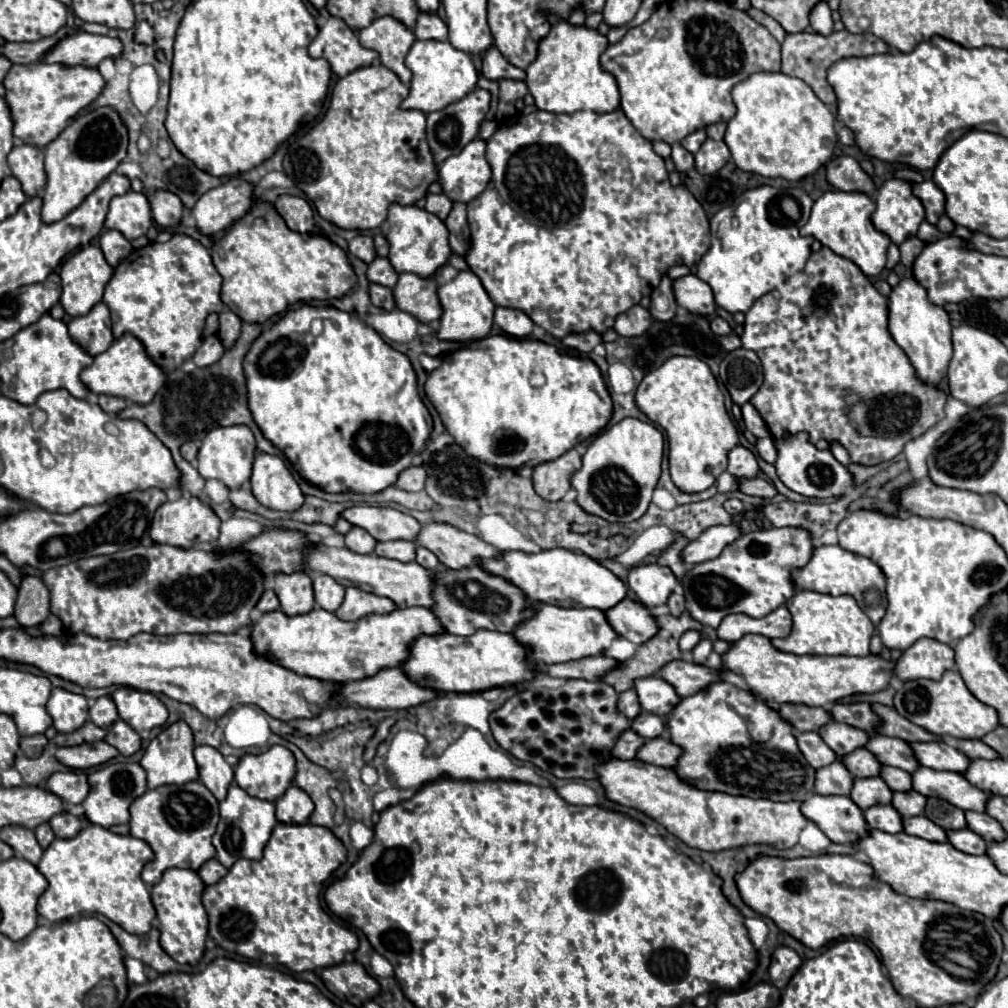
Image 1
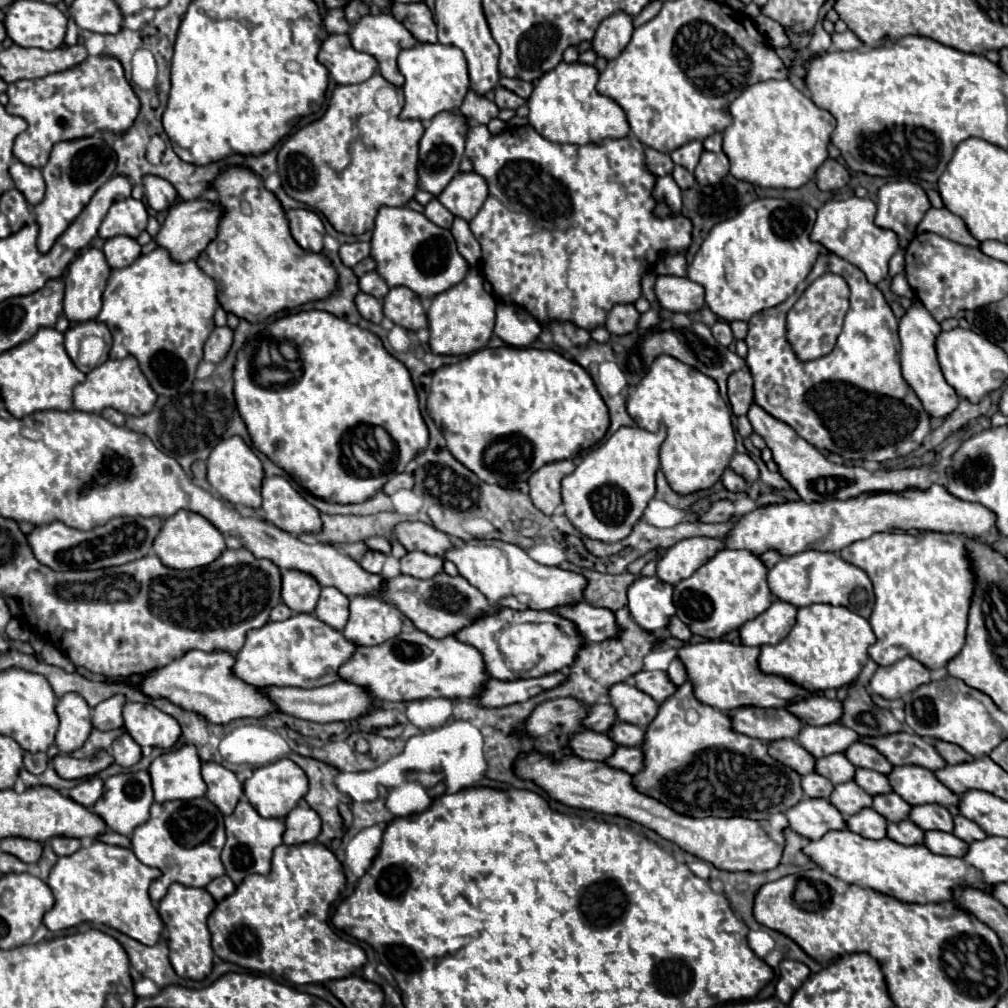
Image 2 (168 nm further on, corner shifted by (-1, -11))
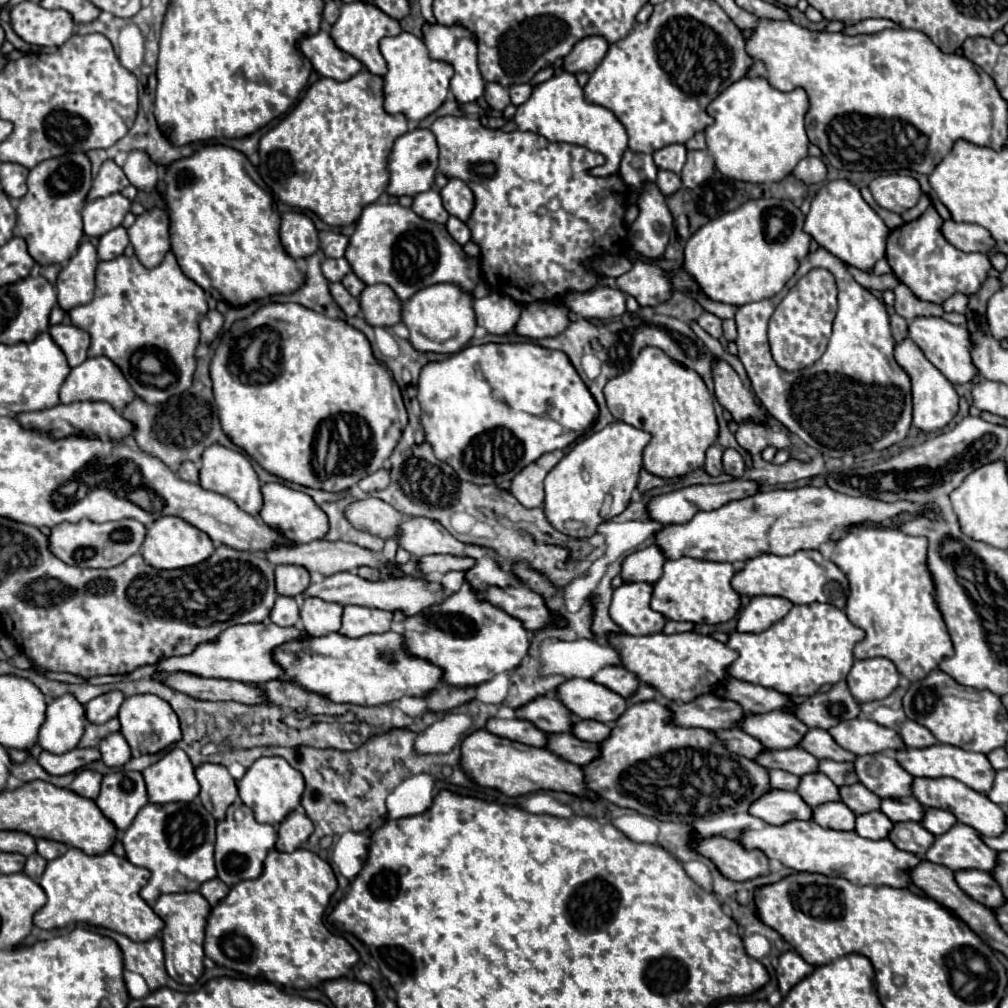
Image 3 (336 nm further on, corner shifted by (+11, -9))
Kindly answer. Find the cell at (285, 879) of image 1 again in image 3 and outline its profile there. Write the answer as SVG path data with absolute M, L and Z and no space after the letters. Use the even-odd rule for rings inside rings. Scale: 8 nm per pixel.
M298 848L290 854L270 850L264 860L262 874L256 880L242 880L232 886L228 896L212 908L206 922L206 956L216 964L250 978L264 978L272 984L300 990L318 986L326 980L342 978L358 962L358 952L342 936L330 934L322 922L324 910L336 888L338 884L330 864L324 862L318 854L304 848Z

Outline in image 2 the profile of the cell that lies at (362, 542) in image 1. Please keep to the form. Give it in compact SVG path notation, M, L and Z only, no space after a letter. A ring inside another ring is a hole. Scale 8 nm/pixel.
M366 552L360 566L370 574L380 574L382 566L384 566L384 560L386 560L386 556L382 552Z

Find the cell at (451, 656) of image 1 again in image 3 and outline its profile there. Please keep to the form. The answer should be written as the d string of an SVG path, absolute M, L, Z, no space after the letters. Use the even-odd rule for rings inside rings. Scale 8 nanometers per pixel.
M394 630L356 640L334 632L304 642L288 642L274 652L274 658L298 686L328 696L334 702L350 702L358 706L388 704L402 696L428 696L444 682L444 670L410 654L404 634Z

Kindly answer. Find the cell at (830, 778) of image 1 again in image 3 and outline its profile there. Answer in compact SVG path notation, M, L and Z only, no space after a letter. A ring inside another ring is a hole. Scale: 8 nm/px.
M770 770L770 784L778 790L798 790L800 778L784 770Z

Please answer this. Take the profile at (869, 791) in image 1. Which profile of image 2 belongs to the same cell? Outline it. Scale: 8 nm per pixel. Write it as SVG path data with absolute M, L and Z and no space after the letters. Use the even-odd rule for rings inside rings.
M846 782L846 784L836 784L834 792L830 794L828 802L832 806L836 806L842 816L852 816L856 812L860 812L862 808L872 806L872 796L866 794L856 782Z

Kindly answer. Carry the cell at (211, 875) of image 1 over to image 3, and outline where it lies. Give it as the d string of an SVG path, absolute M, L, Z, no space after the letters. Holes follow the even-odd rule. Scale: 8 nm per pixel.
M212 878L212 880L204 882L198 892L210 902L210 906L216 906L216 904L228 894L228 890L230 890L230 888L228 888L220 878Z

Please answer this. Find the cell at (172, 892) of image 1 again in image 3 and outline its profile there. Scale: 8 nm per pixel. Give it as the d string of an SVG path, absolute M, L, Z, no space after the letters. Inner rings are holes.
M182 892L182 894L162 894L152 910L164 920L162 930L162 948L166 958L166 972L172 980L180 984L194 984L204 970L204 926L210 914L210 904L200 892Z

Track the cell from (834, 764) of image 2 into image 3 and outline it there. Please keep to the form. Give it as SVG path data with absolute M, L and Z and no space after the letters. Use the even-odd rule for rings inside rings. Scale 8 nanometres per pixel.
M794 748L794 750L766 750L756 758L758 764L766 766L768 770L780 768L796 776L806 776L806 774L816 774L818 772L818 758L806 752L804 748Z

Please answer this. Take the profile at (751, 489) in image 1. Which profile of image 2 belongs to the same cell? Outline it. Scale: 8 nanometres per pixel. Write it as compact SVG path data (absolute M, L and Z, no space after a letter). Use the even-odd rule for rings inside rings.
M726 468L722 474L722 484L730 490L730 492L742 492L746 488L746 482L742 480L742 476L738 476L732 468Z

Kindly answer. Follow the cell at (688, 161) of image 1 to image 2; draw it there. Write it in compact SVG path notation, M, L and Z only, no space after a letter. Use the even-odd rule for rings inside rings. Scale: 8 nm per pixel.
M676 166L676 168L674 168L672 178L676 180L676 184L678 184L682 190L688 190L688 188L692 188L692 186L696 184L696 178L694 178L686 168L682 168L682 166Z

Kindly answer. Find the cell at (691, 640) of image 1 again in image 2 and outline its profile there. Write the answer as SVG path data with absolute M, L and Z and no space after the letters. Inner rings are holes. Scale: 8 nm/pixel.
M672 660L672 664L666 670L666 674L668 674L668 678L672 680L674 686L682 686L686 682L686 670L682 668L682 662L680 660Z

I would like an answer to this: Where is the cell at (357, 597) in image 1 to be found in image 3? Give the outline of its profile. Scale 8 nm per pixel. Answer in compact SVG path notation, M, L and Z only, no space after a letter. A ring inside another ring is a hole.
M346 606L342 614L342 628L338 630L348 638L362 638L366 634L384 634L390 630L392 614L364 606Z

